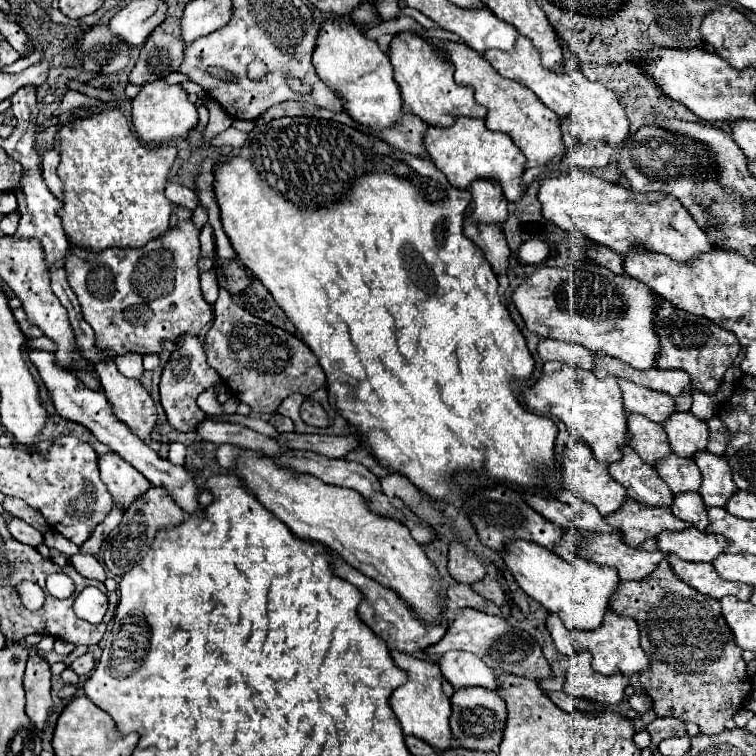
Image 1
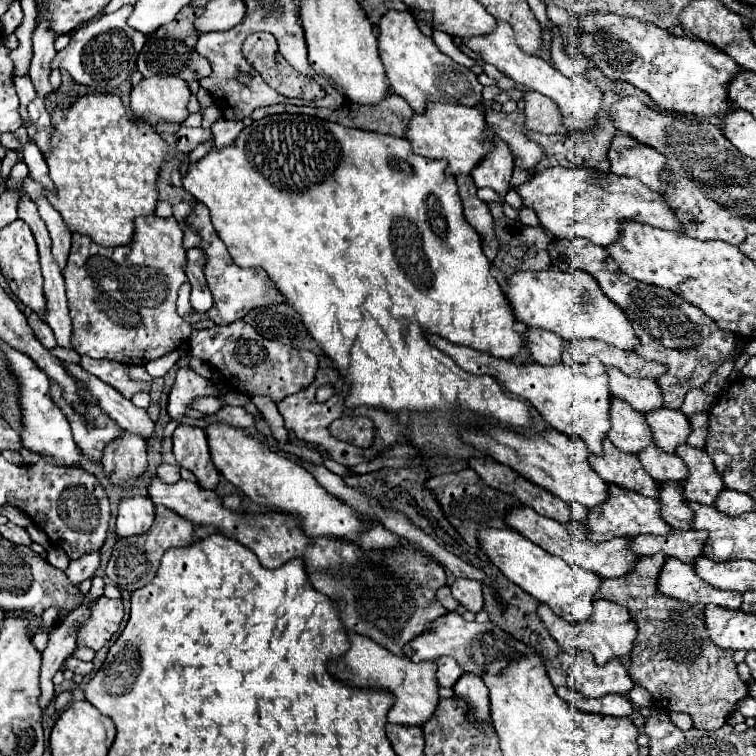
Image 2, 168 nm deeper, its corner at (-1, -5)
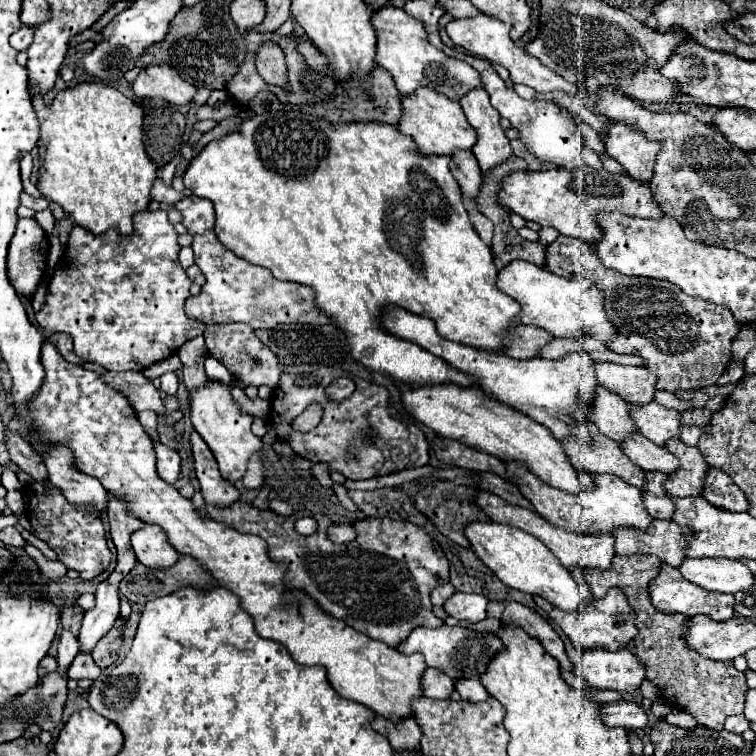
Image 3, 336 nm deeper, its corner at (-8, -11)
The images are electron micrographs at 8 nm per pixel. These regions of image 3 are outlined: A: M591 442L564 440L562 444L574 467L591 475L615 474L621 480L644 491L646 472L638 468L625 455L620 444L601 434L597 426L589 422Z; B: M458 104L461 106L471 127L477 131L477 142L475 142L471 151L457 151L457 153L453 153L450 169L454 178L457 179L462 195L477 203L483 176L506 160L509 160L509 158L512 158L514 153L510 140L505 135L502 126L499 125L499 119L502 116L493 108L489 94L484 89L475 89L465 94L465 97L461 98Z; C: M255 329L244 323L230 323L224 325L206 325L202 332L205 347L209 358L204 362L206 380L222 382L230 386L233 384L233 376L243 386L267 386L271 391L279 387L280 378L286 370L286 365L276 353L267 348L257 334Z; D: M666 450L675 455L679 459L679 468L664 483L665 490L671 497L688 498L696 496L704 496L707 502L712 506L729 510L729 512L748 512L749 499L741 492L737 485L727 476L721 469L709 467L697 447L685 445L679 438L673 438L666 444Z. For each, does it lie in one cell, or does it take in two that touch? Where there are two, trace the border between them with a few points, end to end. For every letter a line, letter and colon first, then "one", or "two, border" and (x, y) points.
A: one
B: two, border (472, 151), (478, 168), (484, 174)
C: two, border (209, 356), (217, 359), (233, 375)
D: two, border (710, 467), (705, 473), (702, 494)

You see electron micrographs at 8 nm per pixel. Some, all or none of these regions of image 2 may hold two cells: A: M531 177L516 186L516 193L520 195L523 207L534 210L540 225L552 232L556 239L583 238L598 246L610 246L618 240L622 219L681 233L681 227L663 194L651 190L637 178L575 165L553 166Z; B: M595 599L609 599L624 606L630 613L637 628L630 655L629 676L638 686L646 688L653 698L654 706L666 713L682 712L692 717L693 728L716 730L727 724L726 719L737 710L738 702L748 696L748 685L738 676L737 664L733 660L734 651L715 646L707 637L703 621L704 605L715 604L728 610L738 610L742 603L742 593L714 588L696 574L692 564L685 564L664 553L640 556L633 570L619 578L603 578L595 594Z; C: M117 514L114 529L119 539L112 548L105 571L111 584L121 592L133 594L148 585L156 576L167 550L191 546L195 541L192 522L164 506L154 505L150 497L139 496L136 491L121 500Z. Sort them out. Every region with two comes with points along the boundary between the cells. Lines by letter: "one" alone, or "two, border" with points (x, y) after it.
A: one
B: two, border (667, 557), (657, 574), (655, 582), (657, 589), (669, 597), (703, 605)
C: two, border (155, 505), (153, 521), (143, 533), (119, 538)

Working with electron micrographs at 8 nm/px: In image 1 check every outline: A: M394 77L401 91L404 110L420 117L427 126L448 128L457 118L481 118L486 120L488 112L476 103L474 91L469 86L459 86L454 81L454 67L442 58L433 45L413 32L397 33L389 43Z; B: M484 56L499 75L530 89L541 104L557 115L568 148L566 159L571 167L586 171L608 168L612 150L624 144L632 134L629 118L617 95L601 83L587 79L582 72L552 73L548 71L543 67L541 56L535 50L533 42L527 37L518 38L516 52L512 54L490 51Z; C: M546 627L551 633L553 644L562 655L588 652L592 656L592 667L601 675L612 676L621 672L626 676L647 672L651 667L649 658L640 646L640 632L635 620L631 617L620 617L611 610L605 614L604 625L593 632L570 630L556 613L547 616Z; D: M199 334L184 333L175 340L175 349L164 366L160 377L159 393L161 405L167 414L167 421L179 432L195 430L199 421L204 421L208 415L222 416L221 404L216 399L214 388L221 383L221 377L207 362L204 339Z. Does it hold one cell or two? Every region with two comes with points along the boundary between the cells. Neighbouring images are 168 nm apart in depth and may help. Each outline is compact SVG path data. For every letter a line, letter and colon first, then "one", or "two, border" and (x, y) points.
A: one
B: one
C: one
D: two, border (214, 387), (210, 386), (205, 389), (195, 399), (197, 406), (206, 416)

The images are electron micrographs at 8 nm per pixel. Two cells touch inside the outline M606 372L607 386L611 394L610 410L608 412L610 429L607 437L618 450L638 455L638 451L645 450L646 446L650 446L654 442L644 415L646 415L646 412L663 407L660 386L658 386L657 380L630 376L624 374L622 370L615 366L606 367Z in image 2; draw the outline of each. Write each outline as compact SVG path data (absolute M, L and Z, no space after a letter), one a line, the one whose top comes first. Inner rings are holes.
M608 366L607 386L611 397L620 398L642 415L663 407L662 392L657 380L647 377L634 377L624 374L618 367Z
M611 397L608 416L610 429L607 437L618 450L638 455L638 451L645 450L654 442L646 418L633 410L628 402Z

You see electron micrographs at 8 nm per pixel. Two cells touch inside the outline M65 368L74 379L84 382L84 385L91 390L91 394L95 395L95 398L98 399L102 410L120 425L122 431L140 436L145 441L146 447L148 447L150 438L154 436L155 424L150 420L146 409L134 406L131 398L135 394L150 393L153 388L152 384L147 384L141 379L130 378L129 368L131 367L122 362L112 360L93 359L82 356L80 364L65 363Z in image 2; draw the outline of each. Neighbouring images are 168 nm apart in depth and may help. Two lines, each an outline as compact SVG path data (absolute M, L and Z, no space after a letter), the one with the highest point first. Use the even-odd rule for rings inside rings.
M82 356L80 366L86 370L86 373L112 386L119 395L127 400L131 400L135 394L150 393L153 388L152 384L147 384L141 379L130 378L129 368L131 367L122 362Z
M65 363L65 368L74 379L84 382L91 394L98 399L102 410L120 425L122 431L140 436L148 447L150 438L154 436L155 424L150 420L146 409L134 406L131 400L123 398L112 386L86 373L80 364Z

